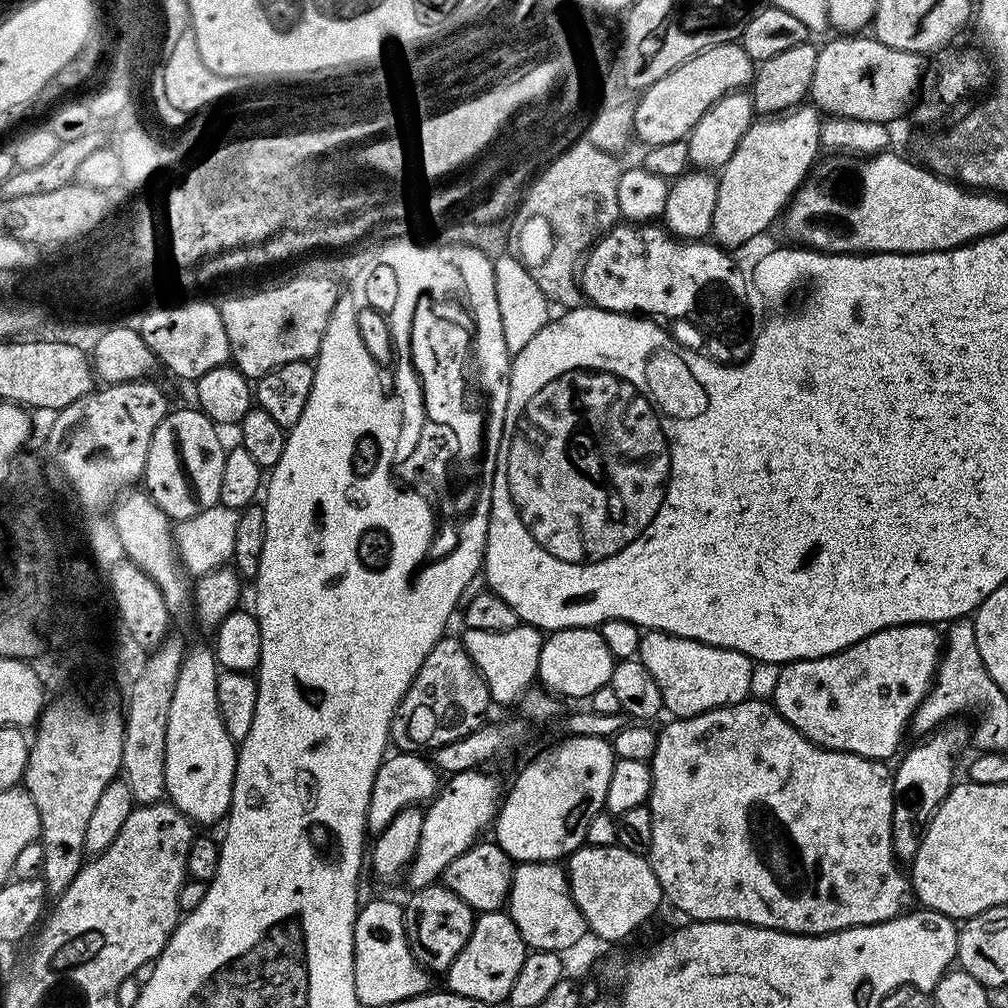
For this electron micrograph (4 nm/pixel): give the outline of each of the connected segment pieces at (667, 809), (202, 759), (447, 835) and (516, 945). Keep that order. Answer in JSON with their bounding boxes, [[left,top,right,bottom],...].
[[646,698,910,936],[166,647,238,825],[406,770,502,889],[447,911,529,1006]]

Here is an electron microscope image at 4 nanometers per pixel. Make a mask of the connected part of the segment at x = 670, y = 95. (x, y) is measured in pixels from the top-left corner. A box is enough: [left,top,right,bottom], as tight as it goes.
[633,42,754,146]

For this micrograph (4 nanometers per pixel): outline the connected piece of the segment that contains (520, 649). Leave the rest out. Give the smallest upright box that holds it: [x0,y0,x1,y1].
[462,622,545,705]

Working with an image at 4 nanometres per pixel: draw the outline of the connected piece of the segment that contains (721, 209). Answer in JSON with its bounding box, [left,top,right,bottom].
[711,106,822,250]

